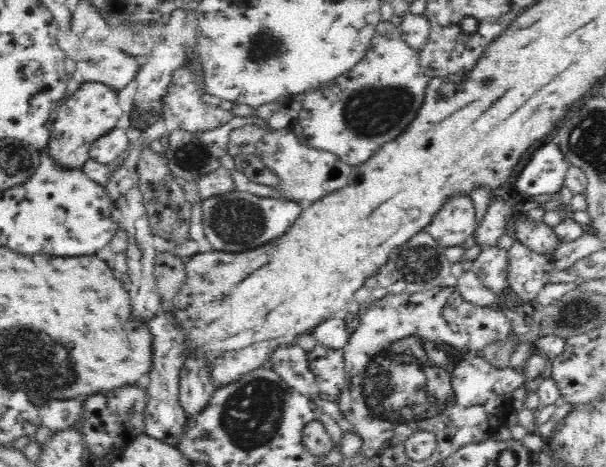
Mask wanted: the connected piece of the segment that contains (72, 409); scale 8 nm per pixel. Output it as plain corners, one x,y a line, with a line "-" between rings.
80,398
50,399
39,406
39,422
41,426
57,431
78,425
82,411

